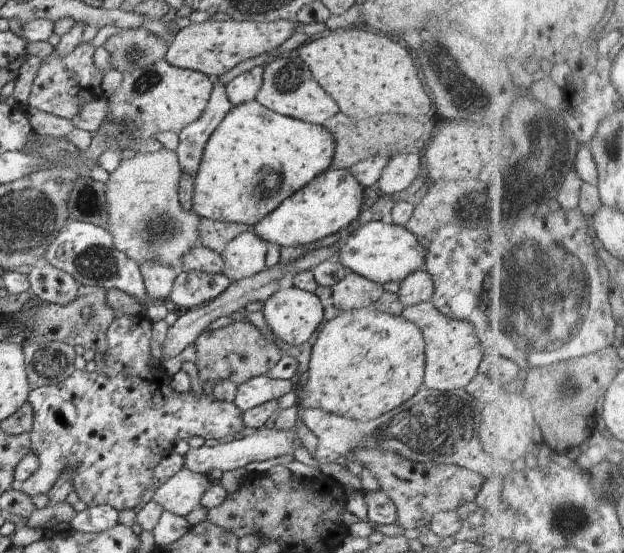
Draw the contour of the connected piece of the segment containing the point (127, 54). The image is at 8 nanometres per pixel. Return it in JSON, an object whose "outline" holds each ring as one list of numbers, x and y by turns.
{"outline":[[143,26,139,29,122,30,121,33,109,37,103,46,111,55,112,67,121,74,134,68,146,68,150,64,156,63,157,60,163,60,169,48,168,44,158,39,154,33,147,31]]}

